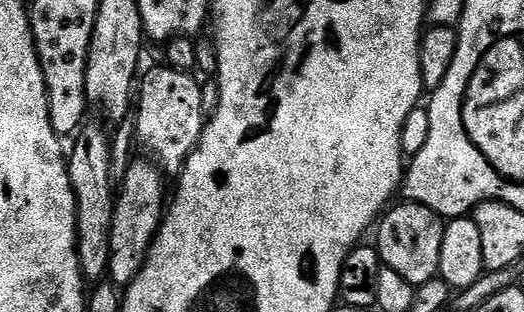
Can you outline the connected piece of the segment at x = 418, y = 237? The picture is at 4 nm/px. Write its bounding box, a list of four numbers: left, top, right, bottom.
[373,202,444,286]

